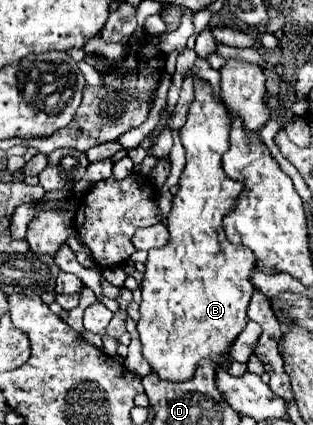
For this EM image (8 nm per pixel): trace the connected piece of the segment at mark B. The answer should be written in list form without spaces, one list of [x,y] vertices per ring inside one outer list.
[[[195,84],[195,98],[187,110],[187,122],[179,130],[179,140],[185,148],[187,164],[183,174],[179,176],[179,192],[173,198],[171,212],[167,216],[167,230],[169,242],[159,248],[151,250],[147,256],[147,270],[141,282],[141,320],[137,322],[137,330],[143,344],[143,356],[151,364],[151,368],[159,374],[161,380],[183,382],[189,380],[195,372],[195,366],[203,358],[213,360],[227,360],[227,348],[235,342],[235,336],[243,332],[247,326],[247,306],[255,286],[251,284],[251,272],[255,270],[255,256],[247,252],[247,248],[235,248],[225,236],[223,218],[235,208],[237,198],[243,190],[243,182],[231,180],[223,172],[221,158],[229,148],[229,132],[231,132],[231,118],[221,102],[215,96],[209,84]]]

